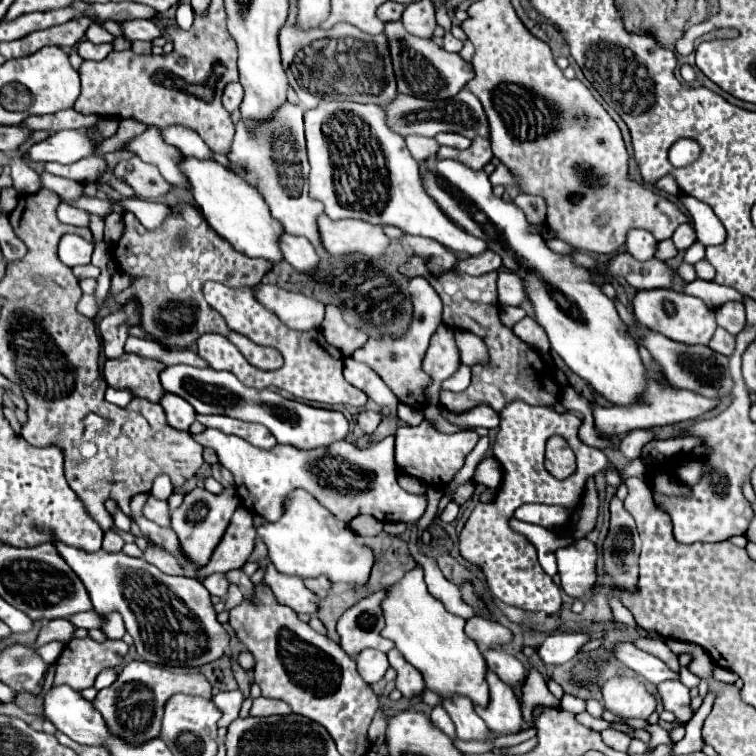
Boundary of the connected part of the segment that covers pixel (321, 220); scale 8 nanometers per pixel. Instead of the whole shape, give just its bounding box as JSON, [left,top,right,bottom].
[316,215,388,259]

